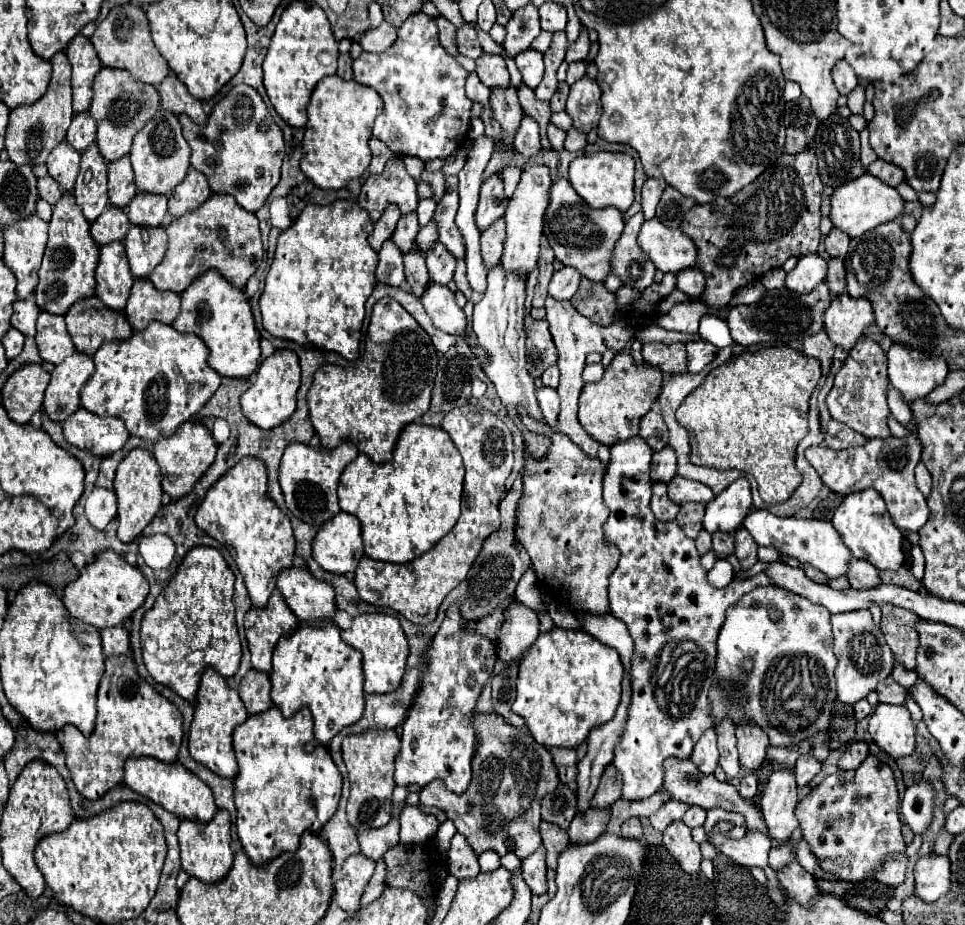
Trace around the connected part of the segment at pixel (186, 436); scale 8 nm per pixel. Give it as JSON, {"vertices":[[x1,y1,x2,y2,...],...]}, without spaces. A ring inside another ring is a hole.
{"vertices":[[187,421,187,423,183,423,179,427,179,431,173,437,157,441,155,449,153,449,153,455,155,455,155,459,157,459,159,467,161,467,163,491,171,499,183,499,185,495,189,495,189,491,195,487,195,483,213,465,215,453,217,453,217,443,201,423]]}

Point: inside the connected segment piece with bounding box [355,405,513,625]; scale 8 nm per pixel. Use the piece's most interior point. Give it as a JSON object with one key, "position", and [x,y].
{"position":[416,589]}

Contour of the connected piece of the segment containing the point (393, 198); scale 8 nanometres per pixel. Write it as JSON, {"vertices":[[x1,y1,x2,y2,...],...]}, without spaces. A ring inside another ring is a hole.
{"vertices":[[401,157,391,159,381,175,371,175,359,195,359,205,369,213,373,223,391,203,395,203,403,215,413,213,419,203,417,183,407,173]]}

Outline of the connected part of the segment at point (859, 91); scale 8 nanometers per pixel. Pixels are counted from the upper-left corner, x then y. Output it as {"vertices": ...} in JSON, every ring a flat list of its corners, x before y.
{"vertices":[[857,85,853,93,847,97,847,107,851,109,851,113,863,113,863,103,865,103,865,89]]}

